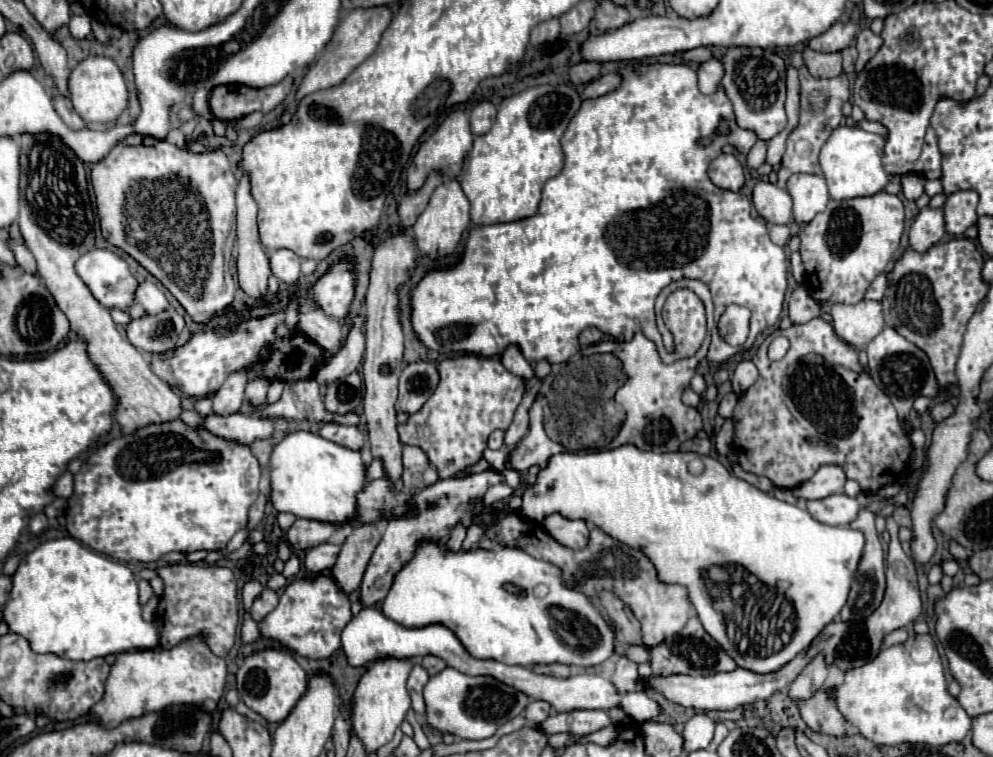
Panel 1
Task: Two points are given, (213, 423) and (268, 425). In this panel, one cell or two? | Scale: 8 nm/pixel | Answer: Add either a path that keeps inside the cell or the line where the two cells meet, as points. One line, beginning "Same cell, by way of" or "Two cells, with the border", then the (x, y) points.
Same cell, by way of (234, 432)

